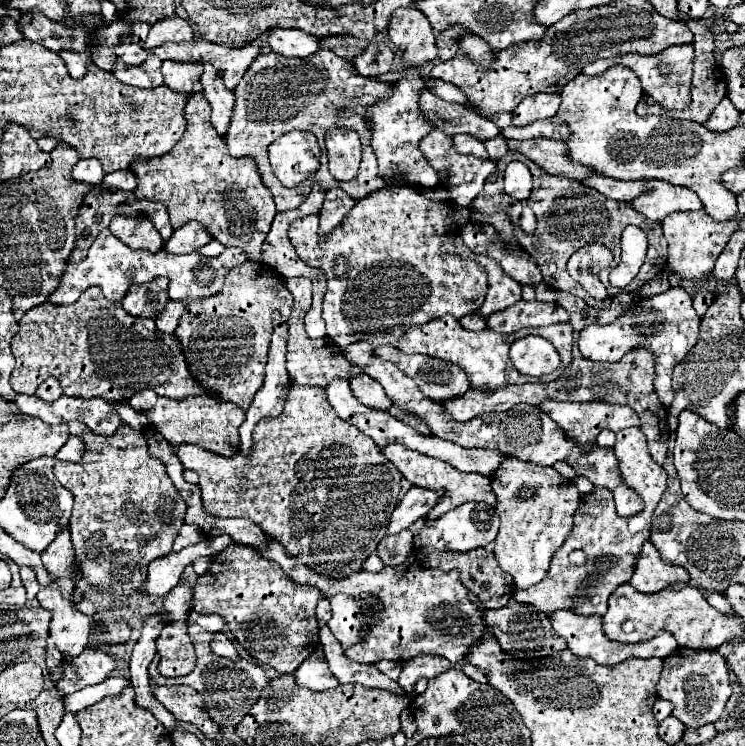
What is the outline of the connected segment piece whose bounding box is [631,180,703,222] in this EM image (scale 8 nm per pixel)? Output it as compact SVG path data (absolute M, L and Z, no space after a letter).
M645 180L645 184L653 186L653 190L647 194L641 194L631 204L635 206L635 210L645 214L649 220L661 222L671 212L703 208L697 194L691 190L685 190L681 186L671 186L671 184L659 182L659 180Z

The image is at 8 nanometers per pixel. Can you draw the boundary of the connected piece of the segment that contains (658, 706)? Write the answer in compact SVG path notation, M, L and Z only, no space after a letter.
M657 700L655 702L655 706L653 706L653 714L655 714L655 718L661 722L661 720L665 720L667 716L671 716L671 710L673 710L673 706L667 702L667 700Z

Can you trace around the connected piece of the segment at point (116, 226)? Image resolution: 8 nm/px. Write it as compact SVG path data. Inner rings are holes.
M113 216L109 230L127 246L157 252L165 240L147 216Z

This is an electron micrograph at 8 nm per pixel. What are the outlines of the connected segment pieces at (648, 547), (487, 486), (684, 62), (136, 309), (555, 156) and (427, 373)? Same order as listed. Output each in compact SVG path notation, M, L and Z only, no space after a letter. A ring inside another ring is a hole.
M647 542L643 546L643 554L639 556L639 566L635 570L635 578L631 580L631 586L643 594L655 594L659 590L665 590L667 586L675 582L689 582L687 570L681 566L665 564L657 552L657 548Z
M389 444L385 446L385 450L381 450L385 454L385 458L395 464L395 468L413 484L419 488L427 488L427 490L441 490L443 496L437 500L437 504L431 508L431 512L427 514L427 520L437 520L439 516L443 516L445 512L465 504L465 502L487 502L491 506L495 506L495 494L491 490L491 482L489 478L481 476L481 474L465 474L459 472L457 468L453 468L451 464L437 460L437 458L429 458L423 456L419 452L413 452L409 448L405 448L403 444Z
M683 44L683 46L671 46L655 56L641 56L641 54L621 54L621 56L613 56L613 58L605 58L605 60L597 60L591 62L583 68L583 74L587 76L599 76L603 74L607 68L615 66L615 64L623 64L629 66L641 80L643 92L647 96L651 96L655 102L659 102L663 108L667 110L685 110L689 106L689 84L691 84L691 76L693 76L693 58L695 58L695 50L691 44Z
M155 278L153 282L141 284L141 286L133 286L127 294L127 298L123 298L121 306L131 314L131 316L143 316L143 318L157 318L163 308L167 306L167 288L169 288L169 280L167 278Z
M533 138L533 140L507 140L507 146L511 150L517 150L525 154L529 160L539 164L545 172L553 176L571 178L577 182L583 182L593 174L593 168L587 168L585 164L577 164L569 160L569 148L563 142L547 140L547 138Z
M379 346L375 350L375 356L399 366L399 370L413 378L423 390L423 394L427 394L435 402L459 398L471 388L465 370L451 362L427 358L421 354L407 356L393 346Z

